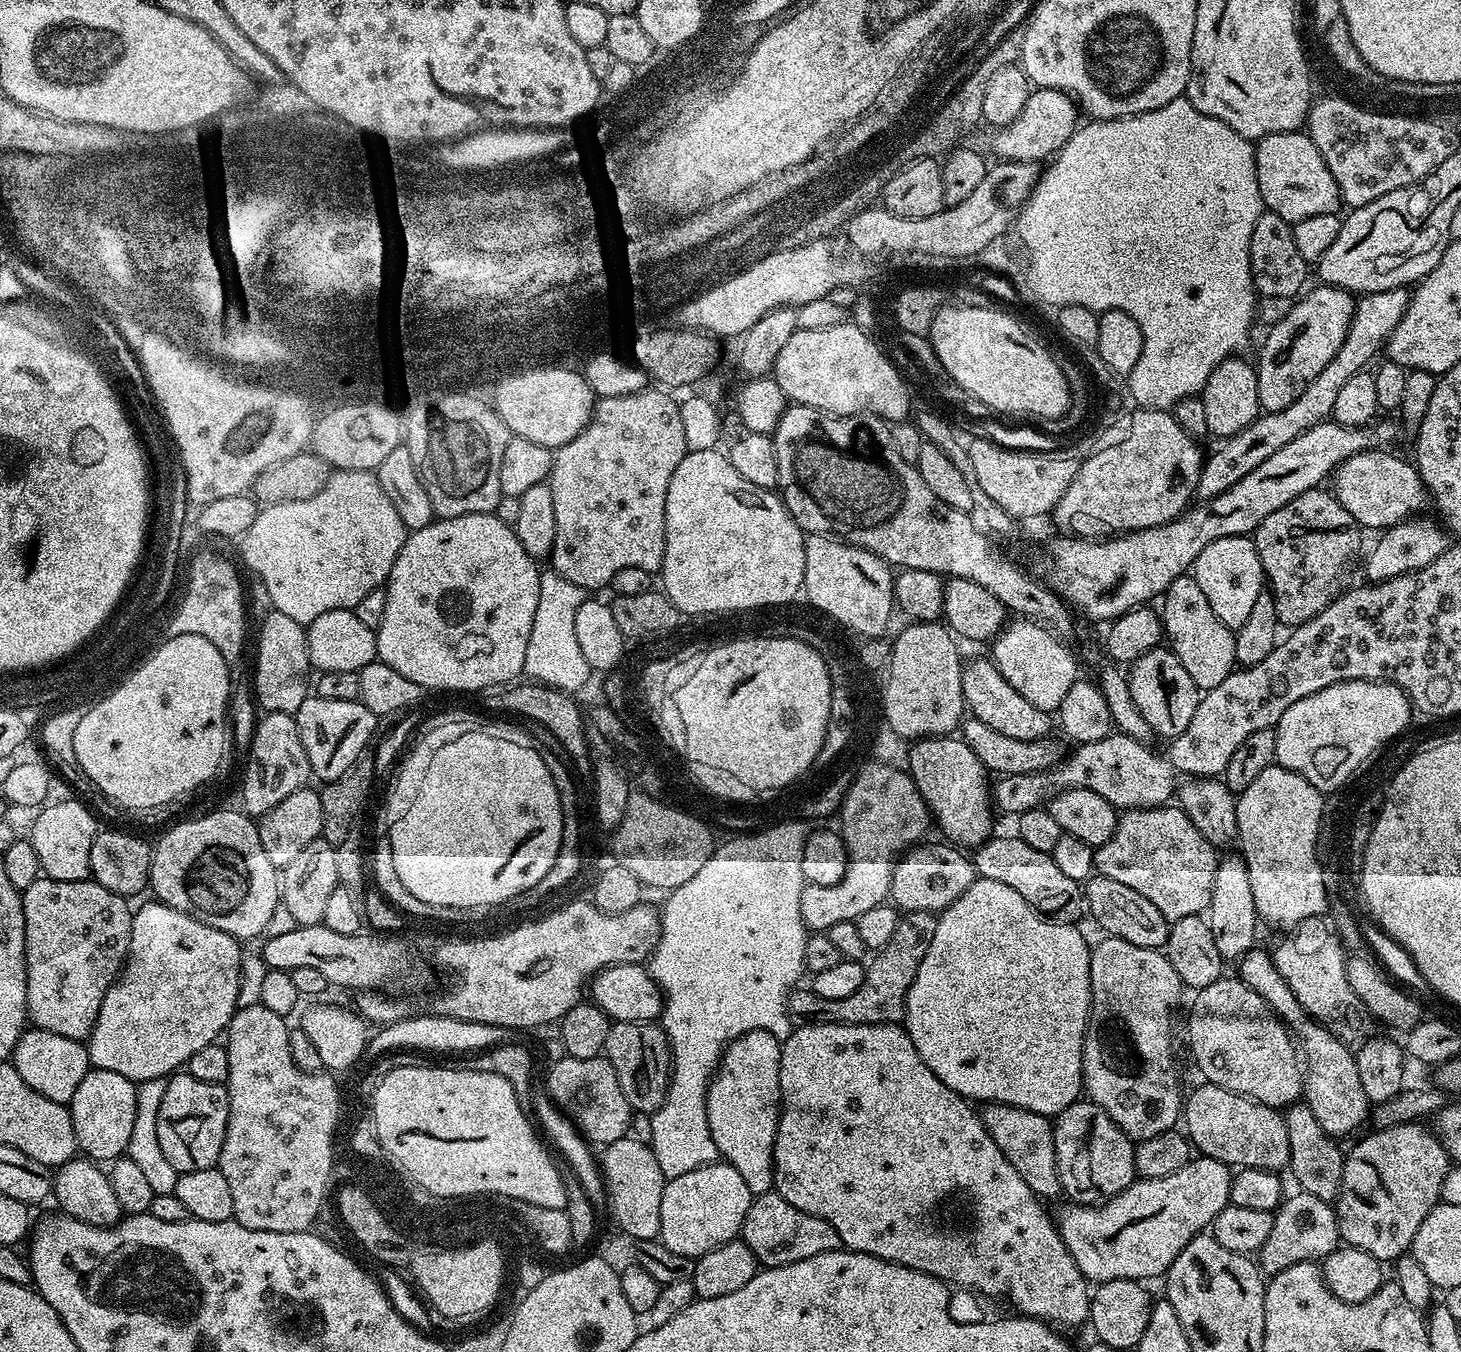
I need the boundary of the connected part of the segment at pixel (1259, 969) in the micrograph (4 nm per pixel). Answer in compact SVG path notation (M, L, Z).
M1253 947L1252 951L1246 953L1238 962L1238 979L1246 982L1246 986L1250 986L1268 1003L1272 1012L1284 1021L1291 1035L1298 1041L1298 1048L1306 1065L1306 1083L1302 1096L1308 1108L1314 1110L1318 1126L1322 1126L1322 1130L1326 1130L1333 1138L1348 1136L1370 1116L1370 1105L1362 1090L1362 1078L1358 1078L1358 1066L1353 1049L1308 1015L1302 1002L1294 996L1294 990L1290 990L1286 978L1278 974L1271 951L1267 947L1260 947Z

